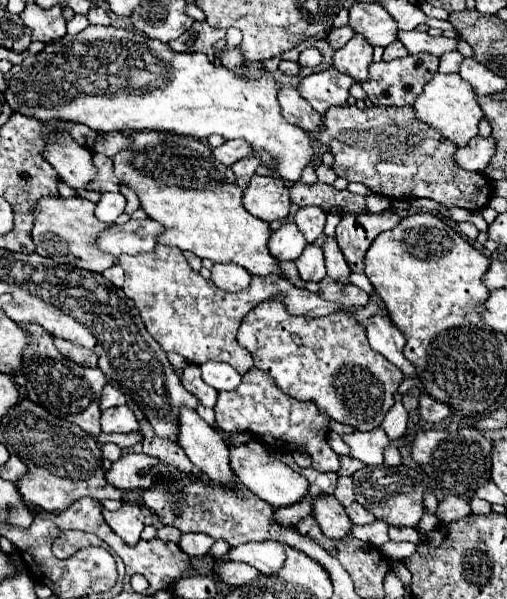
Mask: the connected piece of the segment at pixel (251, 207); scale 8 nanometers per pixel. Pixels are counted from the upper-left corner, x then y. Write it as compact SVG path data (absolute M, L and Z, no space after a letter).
M253 176L247 190L243 190L243 206L265 222L285 220L291 208L289 190L281 178Z

